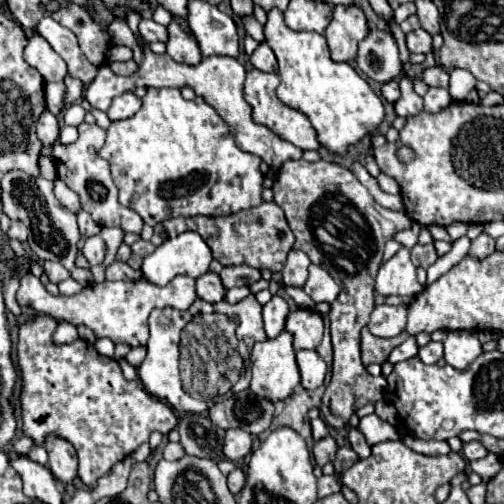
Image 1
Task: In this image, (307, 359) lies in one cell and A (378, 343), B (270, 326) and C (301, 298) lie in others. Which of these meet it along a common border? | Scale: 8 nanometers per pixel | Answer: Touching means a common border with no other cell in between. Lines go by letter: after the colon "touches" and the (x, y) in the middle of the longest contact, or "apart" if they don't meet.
A: apart
B: apart
C: apart

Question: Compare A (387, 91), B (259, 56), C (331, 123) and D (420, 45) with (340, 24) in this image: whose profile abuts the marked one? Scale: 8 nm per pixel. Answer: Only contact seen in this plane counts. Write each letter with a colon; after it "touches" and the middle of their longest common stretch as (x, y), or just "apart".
A: apart
B: apart
C: touches (329, 53)
D: apart

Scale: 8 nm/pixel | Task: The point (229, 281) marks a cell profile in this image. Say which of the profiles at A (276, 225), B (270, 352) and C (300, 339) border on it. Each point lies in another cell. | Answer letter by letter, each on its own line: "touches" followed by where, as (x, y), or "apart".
A: touches (241, 263)
B: apart
C: apart

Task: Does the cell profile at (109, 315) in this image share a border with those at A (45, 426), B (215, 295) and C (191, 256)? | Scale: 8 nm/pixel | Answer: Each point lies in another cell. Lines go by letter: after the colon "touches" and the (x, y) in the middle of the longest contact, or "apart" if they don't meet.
A: touches (49, 316)
B: touches (195, 289)
C: touches (169, 281)

